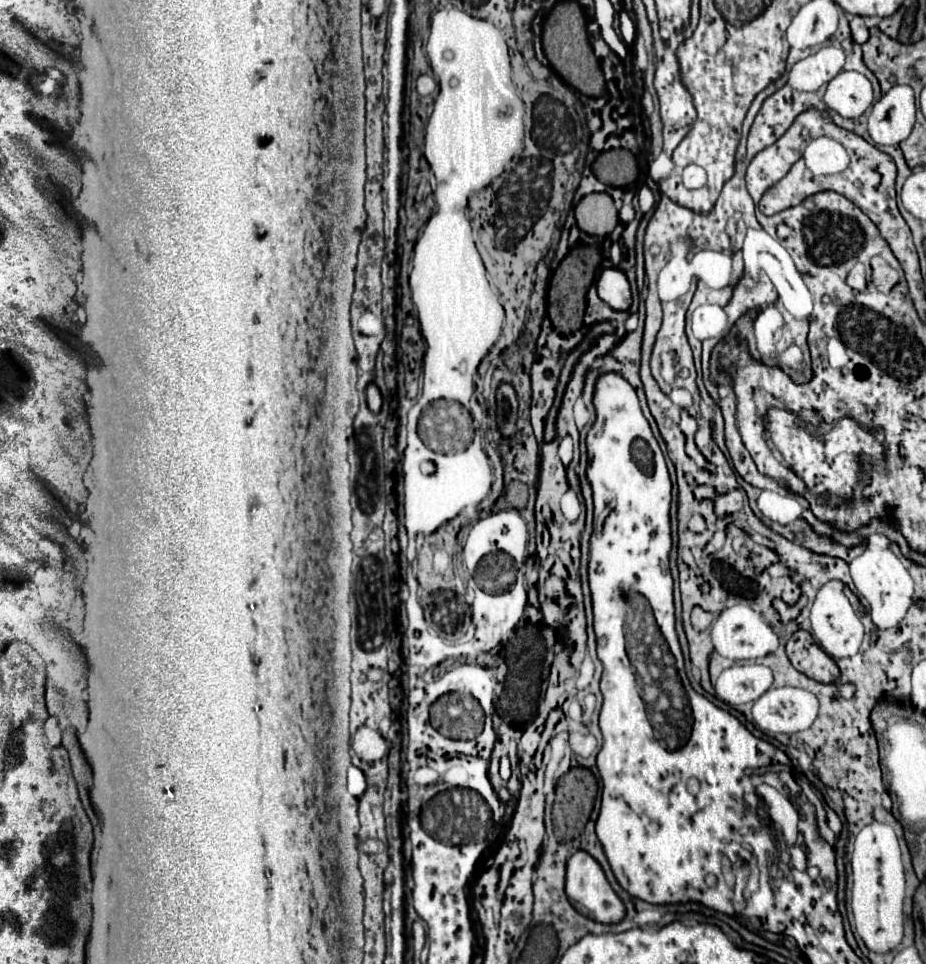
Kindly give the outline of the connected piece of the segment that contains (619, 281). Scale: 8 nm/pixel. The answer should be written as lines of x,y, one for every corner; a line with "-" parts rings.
603,269
597,279
597,293
611,309
627,311
631,305
629,281
621,269

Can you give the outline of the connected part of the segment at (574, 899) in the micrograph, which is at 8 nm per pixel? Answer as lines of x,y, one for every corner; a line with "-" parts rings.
575,851
569,857
569,861
567,861
567,881
565,881
565,887
567,887
569,901
573,903
573,907
581,915
585,915
585,917
589,917
589,919
593,919
597,923
603,923
603,925
613,925
613,923
623,921
625,907
623,907
621,899
617,897
617,893
611,889
609,881
605,879
599,863
589,853

